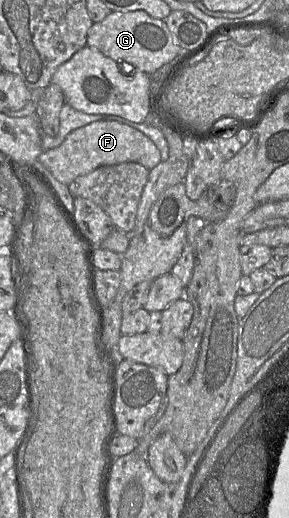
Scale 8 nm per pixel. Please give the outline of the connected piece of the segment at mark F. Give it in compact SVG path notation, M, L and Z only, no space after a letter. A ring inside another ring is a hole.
M95 121L70 132L56 148L43 151L38 161L62 184L69 185L78 176L102 166L138 163L151 170L161 162L160 151L145 134L116 121Z

